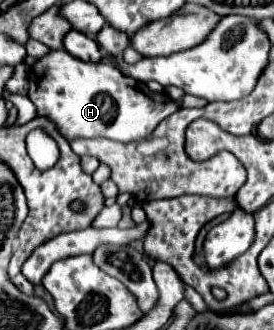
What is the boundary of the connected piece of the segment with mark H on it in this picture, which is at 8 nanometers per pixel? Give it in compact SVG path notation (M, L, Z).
M53 50L45 58L41 58L37 64L33 64L29 80L31 80L31 86L35 86L35 90L29 90L29 98L35 104L37 114L49 116L53 122L57 122L61 134L67 140L99 138L99 136L119 140L119 142L141 140L141 138L149 136L163 118L171 116L179 108L177 102L171 100L167 94L153 92L153 98L151 98L151 90L145 84L135 82L133 78L121 74L117 68L113 68L109 64L93 64L93 62L77 60L67 50Z

